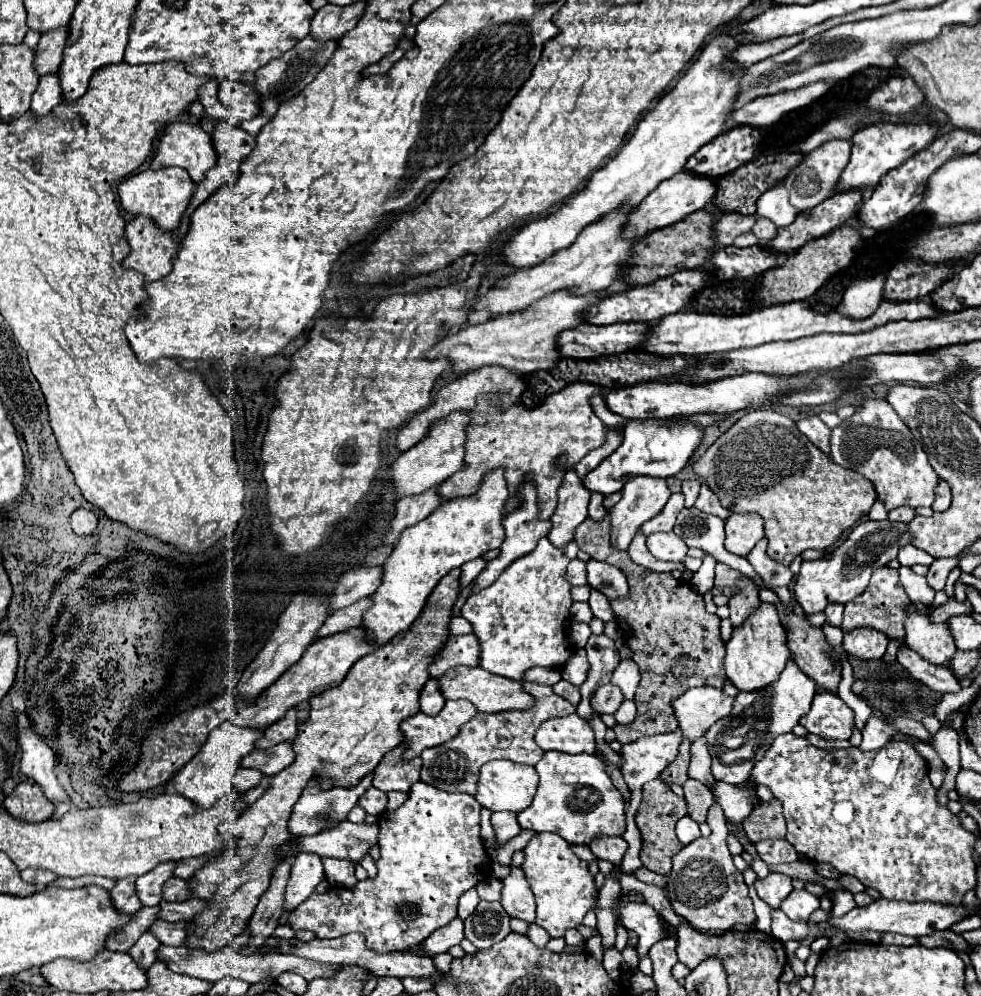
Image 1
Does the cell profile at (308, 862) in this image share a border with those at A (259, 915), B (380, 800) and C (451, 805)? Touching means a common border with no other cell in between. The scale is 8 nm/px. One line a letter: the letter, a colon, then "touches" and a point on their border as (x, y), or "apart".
A: touches (286, 884)
B: apart
C: touches (302, 901)

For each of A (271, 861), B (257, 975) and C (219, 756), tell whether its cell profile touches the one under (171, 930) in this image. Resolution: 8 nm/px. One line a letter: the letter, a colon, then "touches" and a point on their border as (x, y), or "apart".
A: touches (188, 936)
B: touches (174, 946)
C: apart

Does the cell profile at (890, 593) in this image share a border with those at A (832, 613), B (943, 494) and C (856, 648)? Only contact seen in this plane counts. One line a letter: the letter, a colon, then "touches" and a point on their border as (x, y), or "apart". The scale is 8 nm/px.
A: touches (842, 614)
B: apart
C: touches (873, 629)

